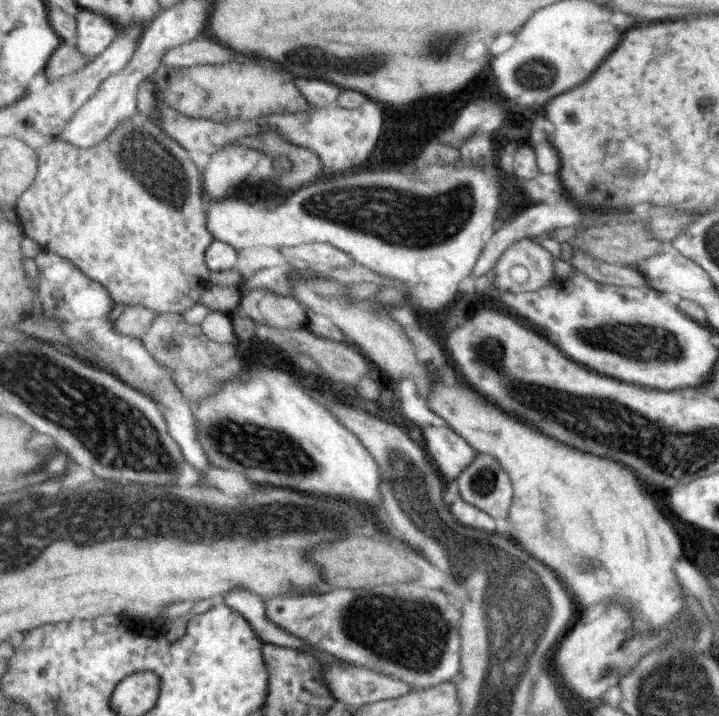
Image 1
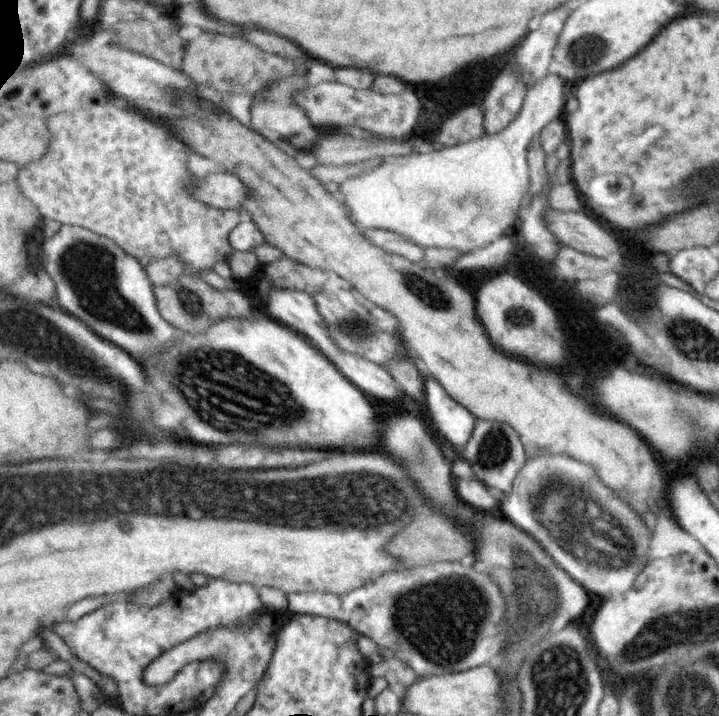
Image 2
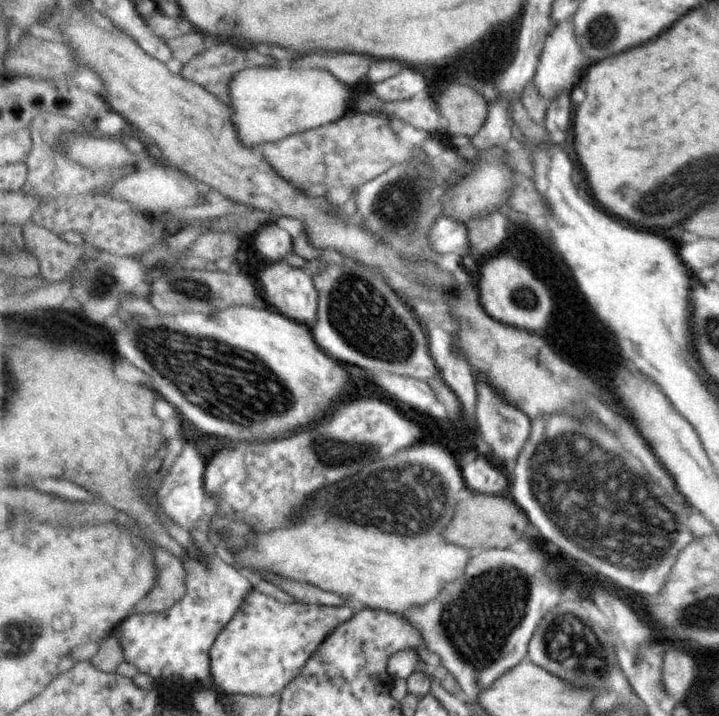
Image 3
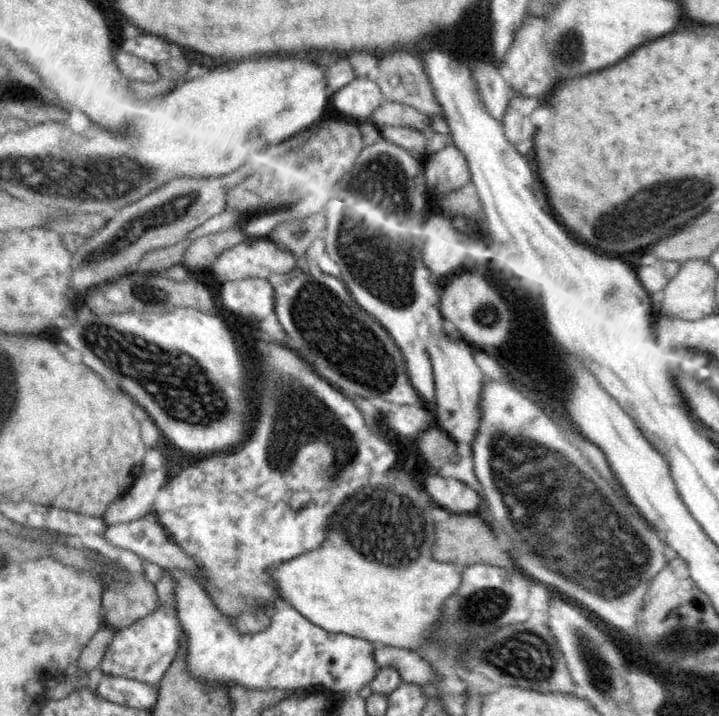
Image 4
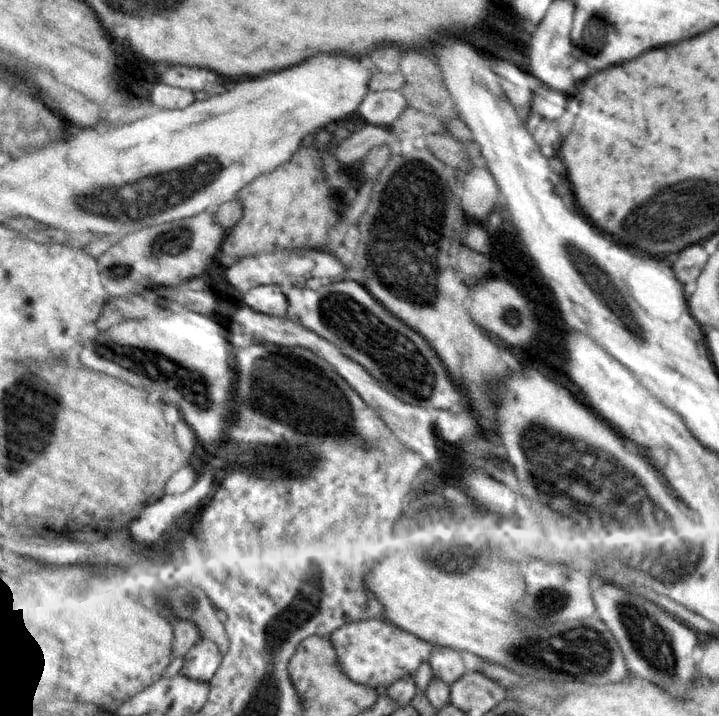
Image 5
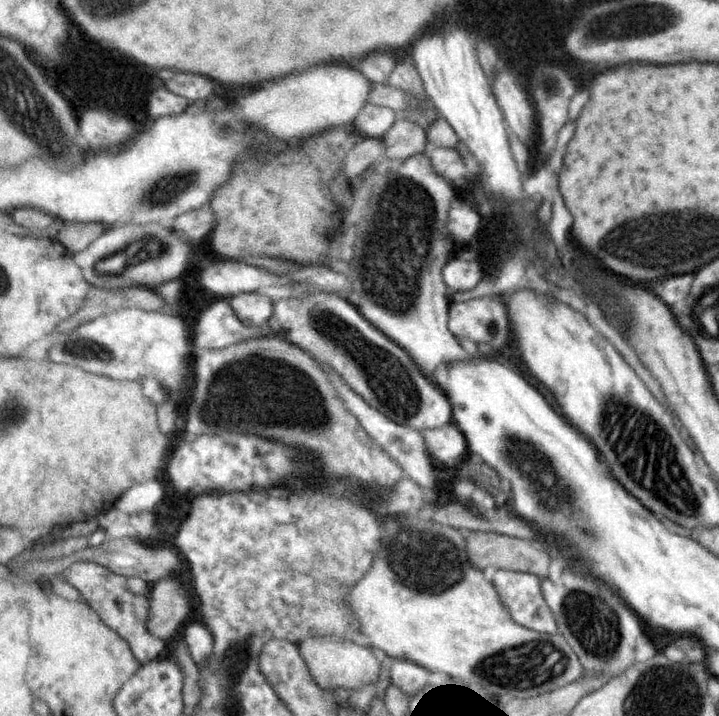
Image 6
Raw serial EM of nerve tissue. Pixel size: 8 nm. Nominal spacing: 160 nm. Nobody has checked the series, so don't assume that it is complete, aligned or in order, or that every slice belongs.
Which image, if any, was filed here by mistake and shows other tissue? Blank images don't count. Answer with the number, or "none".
none

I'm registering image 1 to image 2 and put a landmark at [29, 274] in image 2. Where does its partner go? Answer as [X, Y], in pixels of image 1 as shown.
[6, 302]

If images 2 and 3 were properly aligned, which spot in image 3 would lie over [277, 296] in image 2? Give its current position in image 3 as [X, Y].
[290, 299]

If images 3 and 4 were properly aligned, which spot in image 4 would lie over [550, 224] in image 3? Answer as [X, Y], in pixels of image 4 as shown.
[509, 242]

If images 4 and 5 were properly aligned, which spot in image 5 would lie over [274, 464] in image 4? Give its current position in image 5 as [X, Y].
[311, 475]

